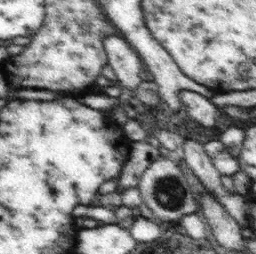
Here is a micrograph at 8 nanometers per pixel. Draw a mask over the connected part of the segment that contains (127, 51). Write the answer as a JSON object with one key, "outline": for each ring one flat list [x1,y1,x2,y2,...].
{"outline":[[115,35,105,37,103,47,108,55,108,65,113,68,116,80,122,87,119,99,125,103,131,97,139,97,137,89,142,82,139,71,144,68,144,65,138,53,125,39]]}

